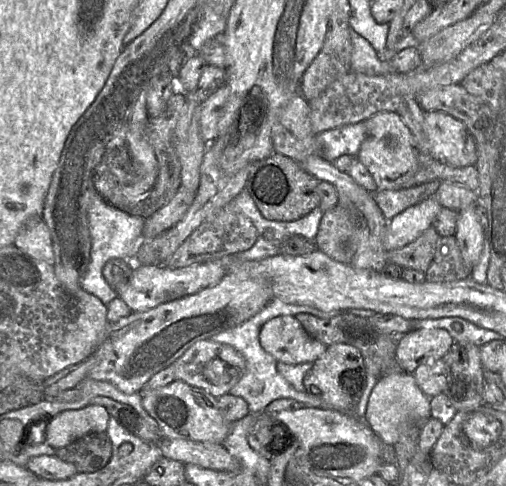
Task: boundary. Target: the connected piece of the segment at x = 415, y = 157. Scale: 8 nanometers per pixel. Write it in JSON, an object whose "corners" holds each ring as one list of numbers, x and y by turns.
{"corners":[[380,112,365,121,365,139,357,158,371,174,380,191,408,189,431,181,448,181,475,192,479,188,475,166,452,167,420,153,409,128,396,112]]}

